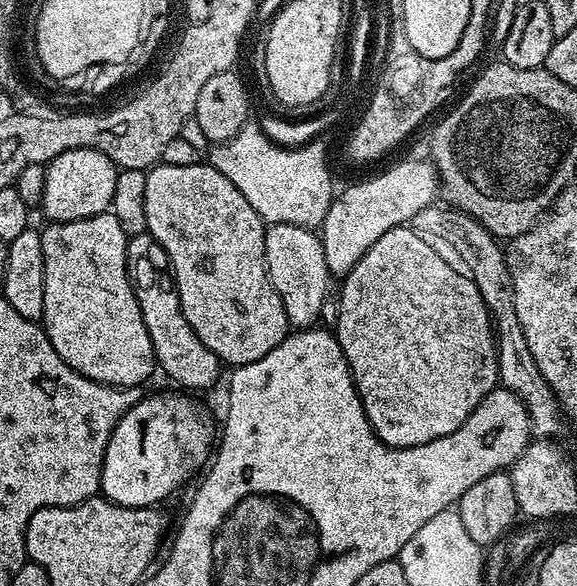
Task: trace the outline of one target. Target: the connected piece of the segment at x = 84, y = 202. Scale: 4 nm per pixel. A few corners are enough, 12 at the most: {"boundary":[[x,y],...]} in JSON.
{"boundary":[[93,147],[47,164],[42,211],[58,223],[105,214],[116,164]]}

